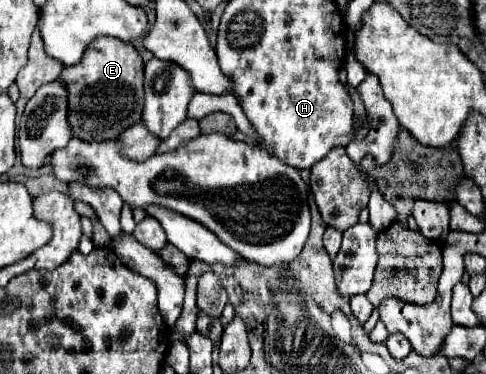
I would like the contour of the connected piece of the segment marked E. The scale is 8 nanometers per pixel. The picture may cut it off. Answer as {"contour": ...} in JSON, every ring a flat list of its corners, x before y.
{"contour":[[99,37,89,45,81,63,77,63,73,67,65,67,59,79,65,81,67,89,69,89,69,125,71,125,73,137,79,137,83,141,117,139,121,135,121,131,125,131,129,125,133,125,135,121,141,119,143,61,131,43,123,43,113,37]]}

